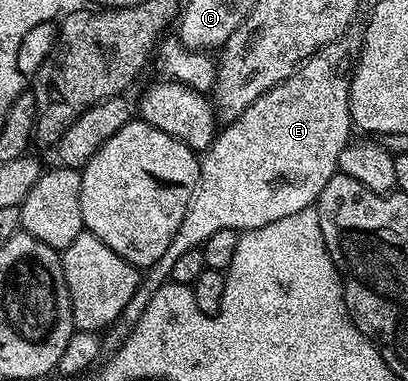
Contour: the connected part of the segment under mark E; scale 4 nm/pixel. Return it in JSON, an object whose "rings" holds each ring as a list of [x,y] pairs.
{"rings":[[[358,17],[344,30],[343,35],[323,46],[310,58],[305,59],[294,74],[284,79],[262,95],[253,105],[248,106],[232,123],[225,124],[213,139],[211,146],[203,152],[200,159],[198,180],[195,181],[194,193],[182,223],[174,233],[170,247],[148,267],[141,276],[139,287],[127,302],[126,309],[115,323],[101,336],[101,352],[109,355],[117,351],[126,337],[133,332],[133,327],[142,317],[143,310],[150,305],[151,298],[158,289],[171,280],[174,264],[192,247],[203,246],[204,241],[219,229],[230,229],[237,233],[261,228],[272,221],[281,220],[291,213],[301,212],[315,204],[327,181],[338,171],[338,157],[342,149],[351,140],[351,115],[349,113],[349,85],[355,62],[360,57],[361,47],[365,41],[367,20]]]}

